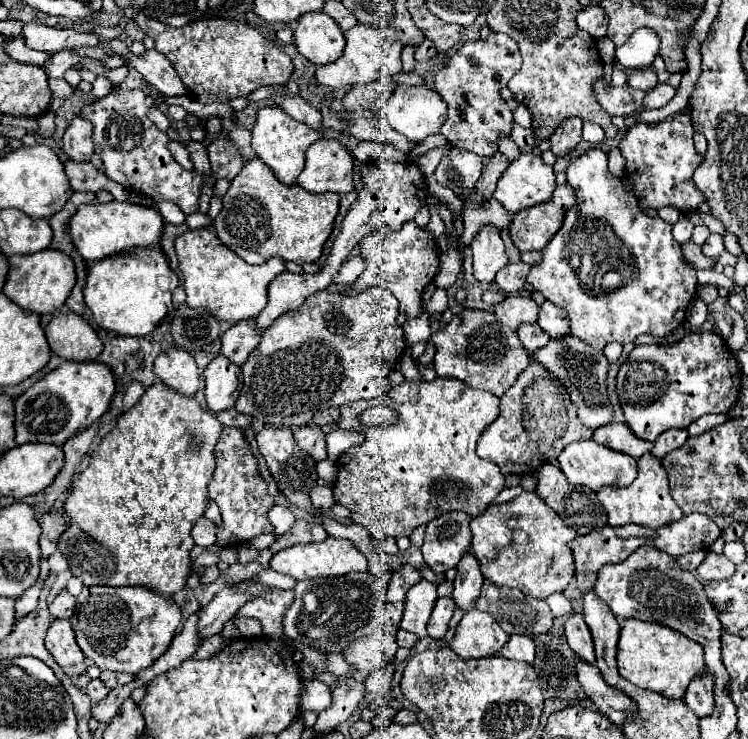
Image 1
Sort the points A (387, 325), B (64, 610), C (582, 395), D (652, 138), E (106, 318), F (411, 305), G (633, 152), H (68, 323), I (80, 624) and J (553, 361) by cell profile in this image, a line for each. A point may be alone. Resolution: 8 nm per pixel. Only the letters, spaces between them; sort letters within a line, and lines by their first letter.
A
B
C J
D G
E
F
H
I

